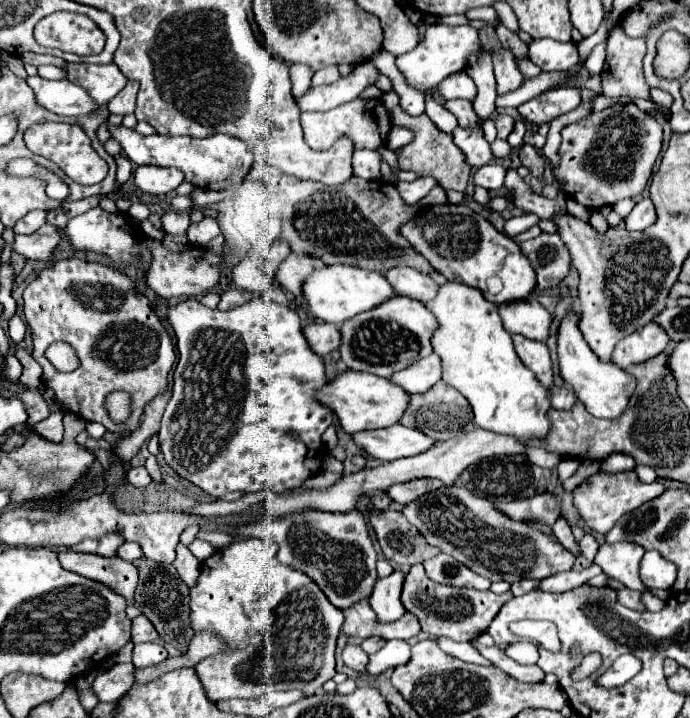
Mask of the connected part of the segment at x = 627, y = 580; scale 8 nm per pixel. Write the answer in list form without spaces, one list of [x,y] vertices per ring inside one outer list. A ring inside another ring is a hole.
[[[615,542],[615,544],[603,544],[595,556],[595,564],[603,568],[603,572],[619,580],[623,586],[645,592],[643,582],[639,580],[639,562],[645,554],[645,548],[633,542]]]

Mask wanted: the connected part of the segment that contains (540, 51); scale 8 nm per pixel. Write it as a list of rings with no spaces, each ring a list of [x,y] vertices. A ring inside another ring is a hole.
[[[549,38],[533,40],[529,44],[529,58],[541,70],[567,70],[579,64],[579,50],[575,42],[555,42]]]

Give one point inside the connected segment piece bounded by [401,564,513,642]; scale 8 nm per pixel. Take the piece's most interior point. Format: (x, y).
(461, 614)

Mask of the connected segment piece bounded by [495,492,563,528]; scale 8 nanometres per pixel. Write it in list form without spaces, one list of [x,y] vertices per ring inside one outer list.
[[[535,494],[531,498],[507,502],[507,504],[495,504],[499,512],[509,516],[511,520],[523,520],[523,522],[535,522],[535,524],[547,524],[549,528],[555,524],[559,516],[563,516],[561,498],[557,494]]]

